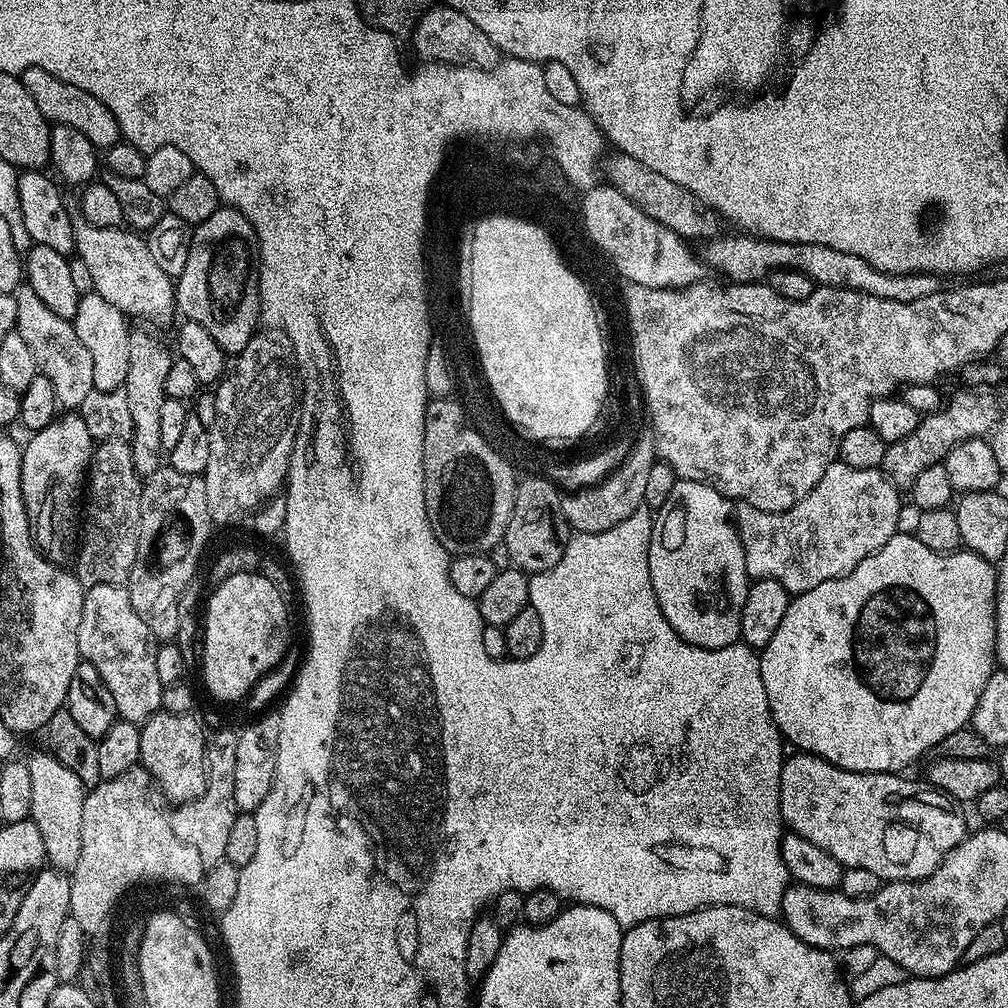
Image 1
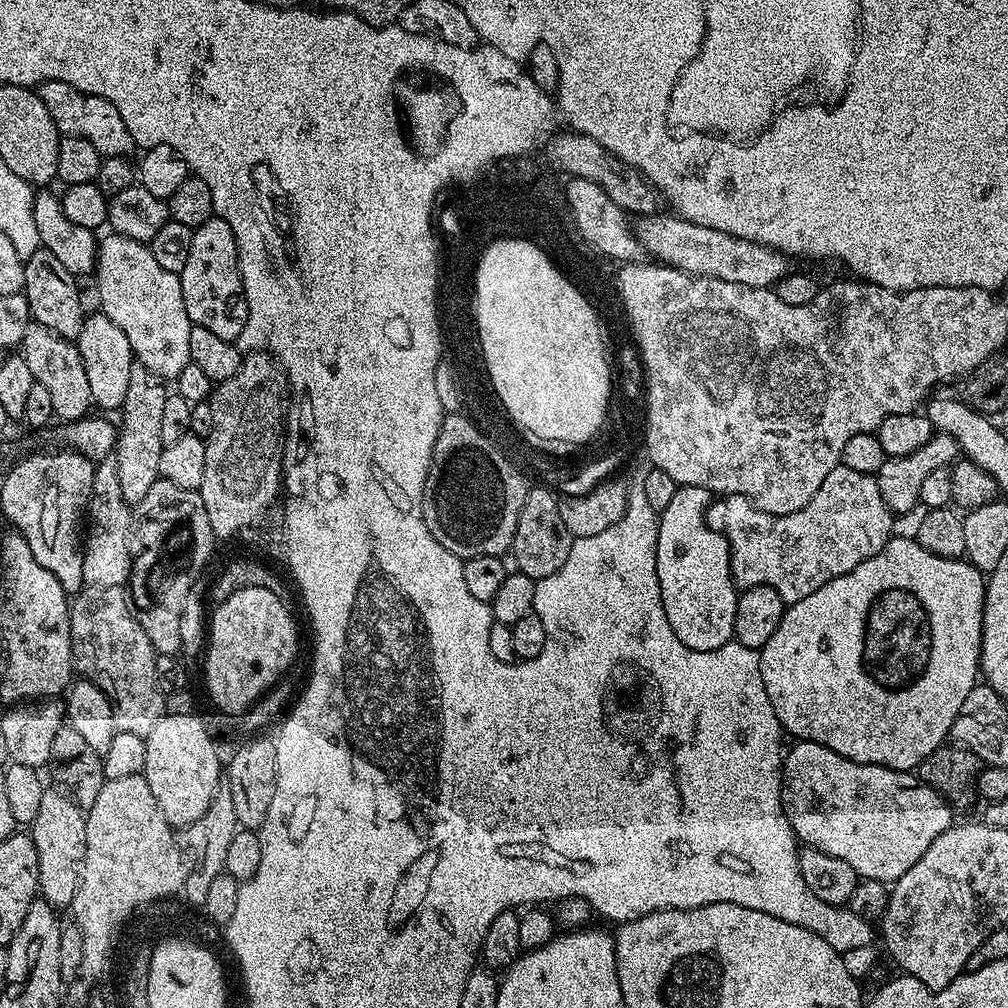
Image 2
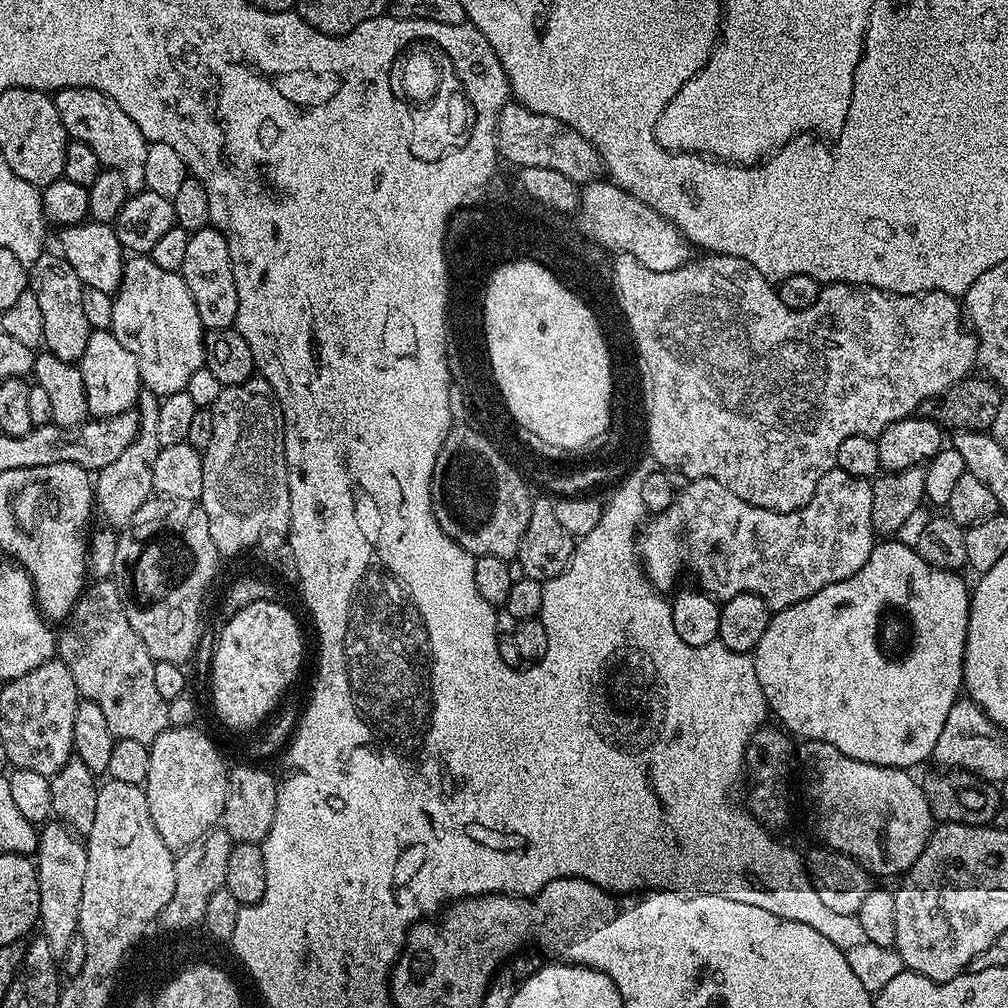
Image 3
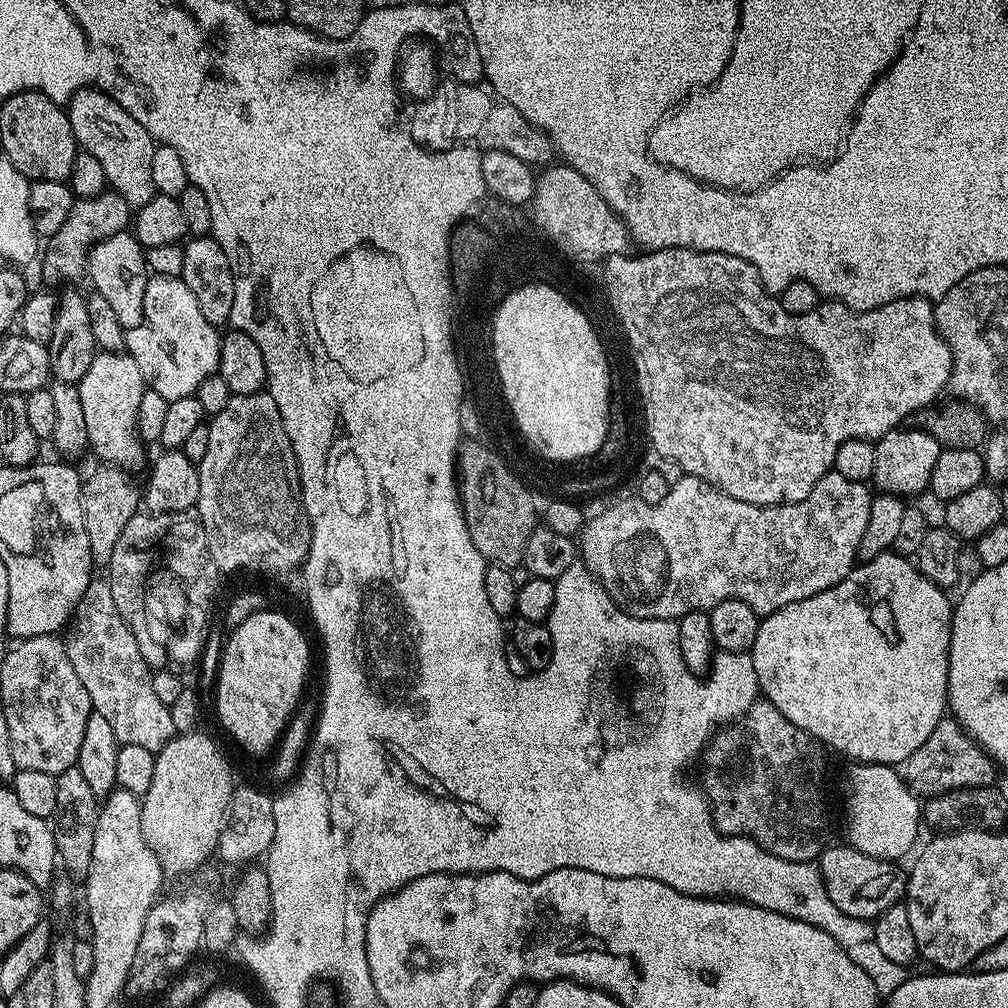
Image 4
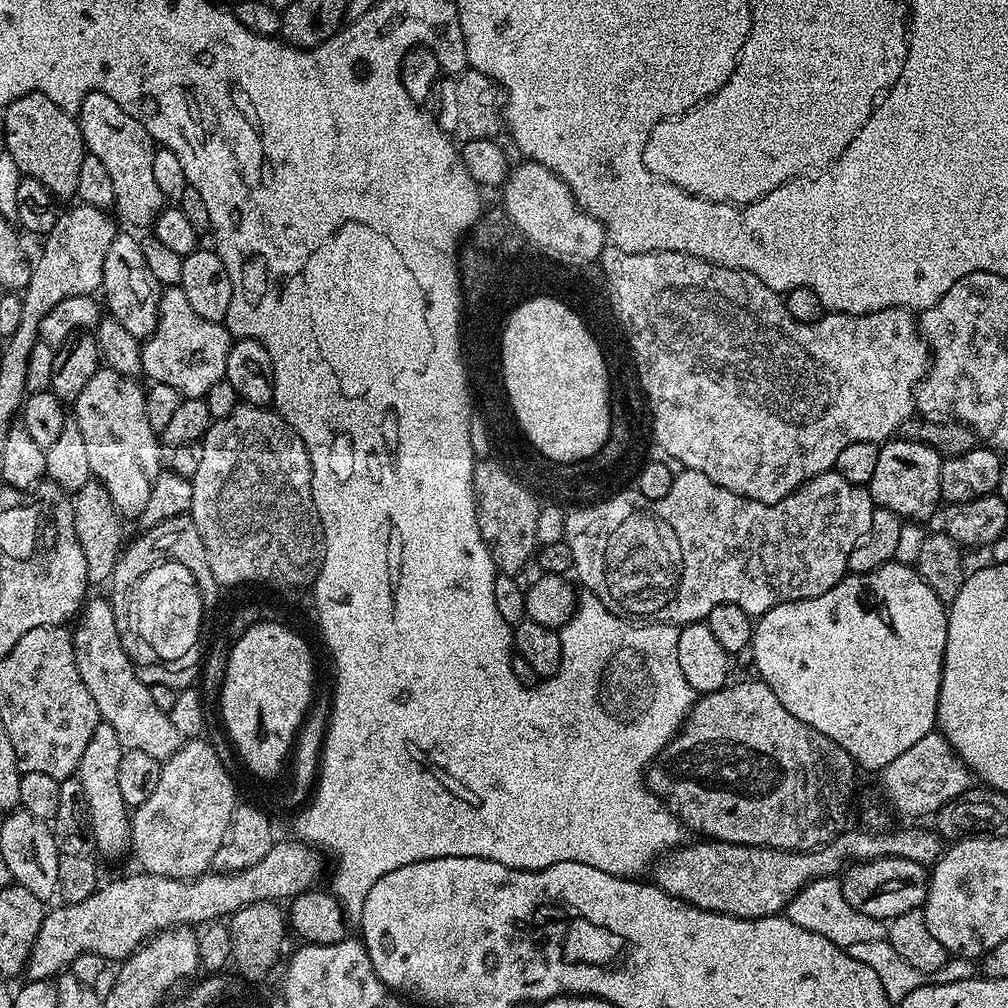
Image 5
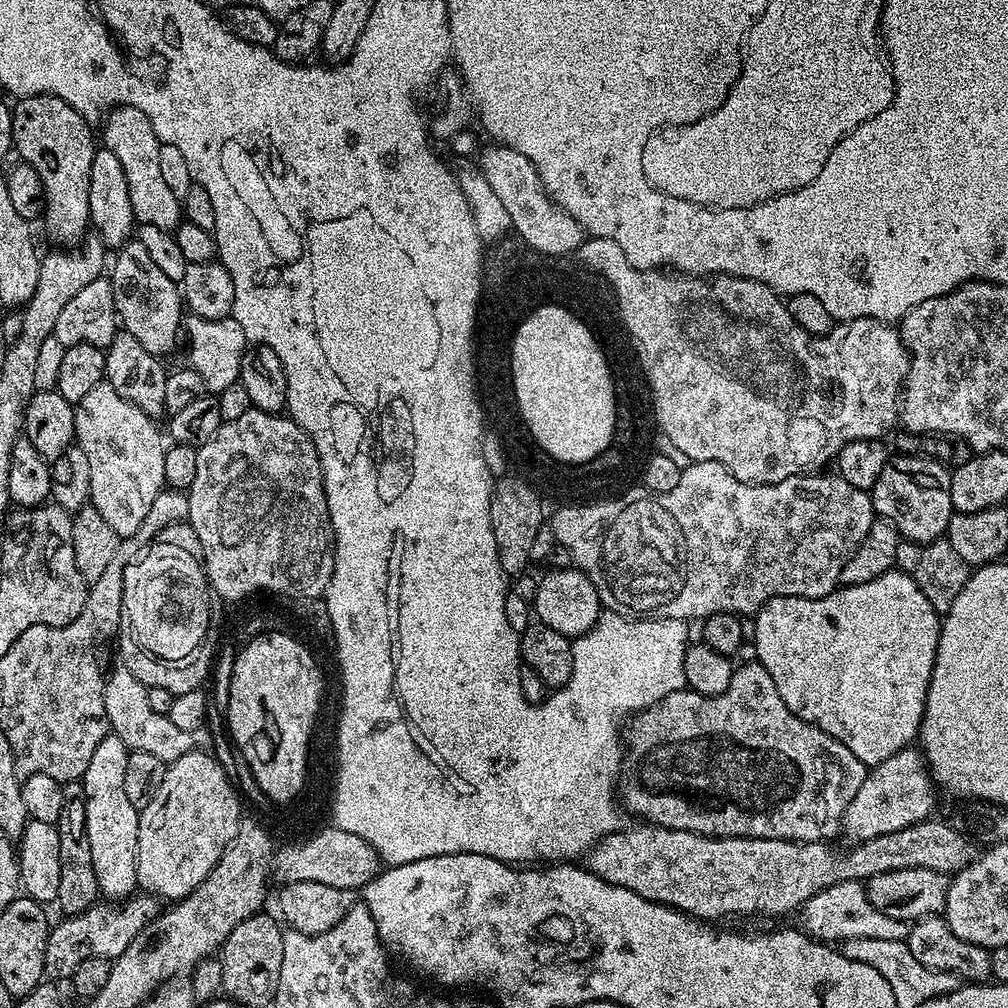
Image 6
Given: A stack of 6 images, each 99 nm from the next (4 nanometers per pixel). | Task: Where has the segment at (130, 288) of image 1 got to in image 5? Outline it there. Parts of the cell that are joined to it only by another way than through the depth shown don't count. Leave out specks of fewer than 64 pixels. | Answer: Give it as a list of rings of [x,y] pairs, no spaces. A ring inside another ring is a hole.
[[[168,286],[163,289],[160,300],[160,312],[157,314],[157,326],[150,337],[143,341],[140,353],[142,362],[140,367],[143,375],[149,376],[149,381],[166,386],[174,386],[174,390],[180,392],[184,398],[203,398],[214,386],[214,382],[224,379],[226,370],[226,358],[228,351],[234,343],[224,324],[215,324],[206,322],[206,318],[194,314],[194,309],[190,307],[190,301],[187,300],[186,294],[179,286]]]

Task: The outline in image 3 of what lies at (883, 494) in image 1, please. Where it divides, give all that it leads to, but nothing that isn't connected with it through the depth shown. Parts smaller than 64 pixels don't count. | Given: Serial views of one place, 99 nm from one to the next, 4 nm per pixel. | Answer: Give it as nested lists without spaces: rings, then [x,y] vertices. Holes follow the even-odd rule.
[[[831,468],[818,482],[814,490],[814,498],[793,512],[775,512],[769,508],[759,508],[734,494],[734,490],[726,490],[722,482],[714,482],[714,478],[698,478],[689,480],[677,491],[672,501],[668,524],[672,528],[656,528],[653,532],[645,531],[638,547],[643,559],[652,564],[664,564],[664,568],[656,568],[650,572],[651,579],[657,585],[672,584],[676,580],[675,572],[680,568],[680,532],[676,528],[684,527],[684,536],[688,539],[688,548],[696,552],[692,556],[692,564],[696,572],[704,580],[712,580],[706,585],[713,597],[726,601],[734,594],[753,592],[767,602],[773,613],[783,608],[794,606],[810,594],[818,594],[826,586],[834,582],[842,582],[842,578],[850,578],[862,566],[866,566],[866,558],[870,558],[874,547],[874,533],[870,518],[870,498],[872,485],[868,480],[846,474],[842,469]],[[844,524],[848,524],[848,544],[844,544]],[[848,548],[848,560],[840,560],[840,552]]]

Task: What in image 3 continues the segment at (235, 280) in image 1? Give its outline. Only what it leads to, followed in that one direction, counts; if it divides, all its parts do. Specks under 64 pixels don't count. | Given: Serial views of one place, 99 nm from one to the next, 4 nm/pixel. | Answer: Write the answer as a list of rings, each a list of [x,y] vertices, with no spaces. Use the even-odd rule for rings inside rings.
[[[211,226],[191,233],[186,258],[179,270],[198,306],[198,318],[209,328],[231,328],[238,314],[238,286],[234,282],[234,266],[230,262],[230,246],[221,232]]]

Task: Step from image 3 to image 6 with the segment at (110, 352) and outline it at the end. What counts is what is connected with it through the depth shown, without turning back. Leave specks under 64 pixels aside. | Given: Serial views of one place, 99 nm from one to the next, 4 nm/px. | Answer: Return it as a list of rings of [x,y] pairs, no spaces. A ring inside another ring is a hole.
[[[107,382],[103,384],[99,384],[98,386],[94,386],[94,390],[90,390],[86,393],[86,398],[82,398],[82,402],[78,402],[75,404],[76,409],[76,440],[78,441],[78,447],[84,451],[86,454],[86,459],[90,462],[90,504],[91,507],[94,507],[98,510],[98,514],[102,514],[102,518],[106,518],[106,523],[110,525],[113,530],[121,536],[121,538],[129,536],[130,534],[134,534],[134,530],[138,530],[138,526],[142,526],[143,520],[146,518],[147,512],[150,510],[150,505],[154,503],[154,498],[158,498],[158,494],[160,493],[160,489],[165,487],[164,482],[164,453],[166,451],[166,443],[164,444],[165,437],[162,435],[160,437],[160,432],[156,429],[157,421],[153,419],[151,416],[147,416],[142,410],[138,410],[138,406],[134,406],[134,402],[130,402],[126,398],[122,398],[122,394],[118,394],[118,390],[114,390],[114,386],[110,386]]]

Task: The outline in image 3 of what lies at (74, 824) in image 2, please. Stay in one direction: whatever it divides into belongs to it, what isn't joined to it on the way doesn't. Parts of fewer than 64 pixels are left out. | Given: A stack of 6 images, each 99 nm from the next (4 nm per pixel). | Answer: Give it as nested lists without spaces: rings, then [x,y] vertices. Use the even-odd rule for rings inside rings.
[[[48,822],[39,829],[34,859],[38,874],[38,921],[42,938],[58,958],[64,957],[70,942],[80,930],[82,910],[82,885],[86,882],[86,858],[88,849],[85,841],[71,828],[59,823]]]

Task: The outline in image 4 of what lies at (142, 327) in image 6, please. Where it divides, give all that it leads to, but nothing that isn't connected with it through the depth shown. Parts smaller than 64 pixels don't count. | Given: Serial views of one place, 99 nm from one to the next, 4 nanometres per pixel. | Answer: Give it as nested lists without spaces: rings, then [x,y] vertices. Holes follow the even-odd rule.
[[[125,230],[100,241],[91,249],[88,258],[87,279],[92,279],[92,288],[114,309],[118,322],[122,322],[125,331],[133,329],[144,317],[145,286],[147,284],[147,264],[144,260],[144,248],[131,231]]]

